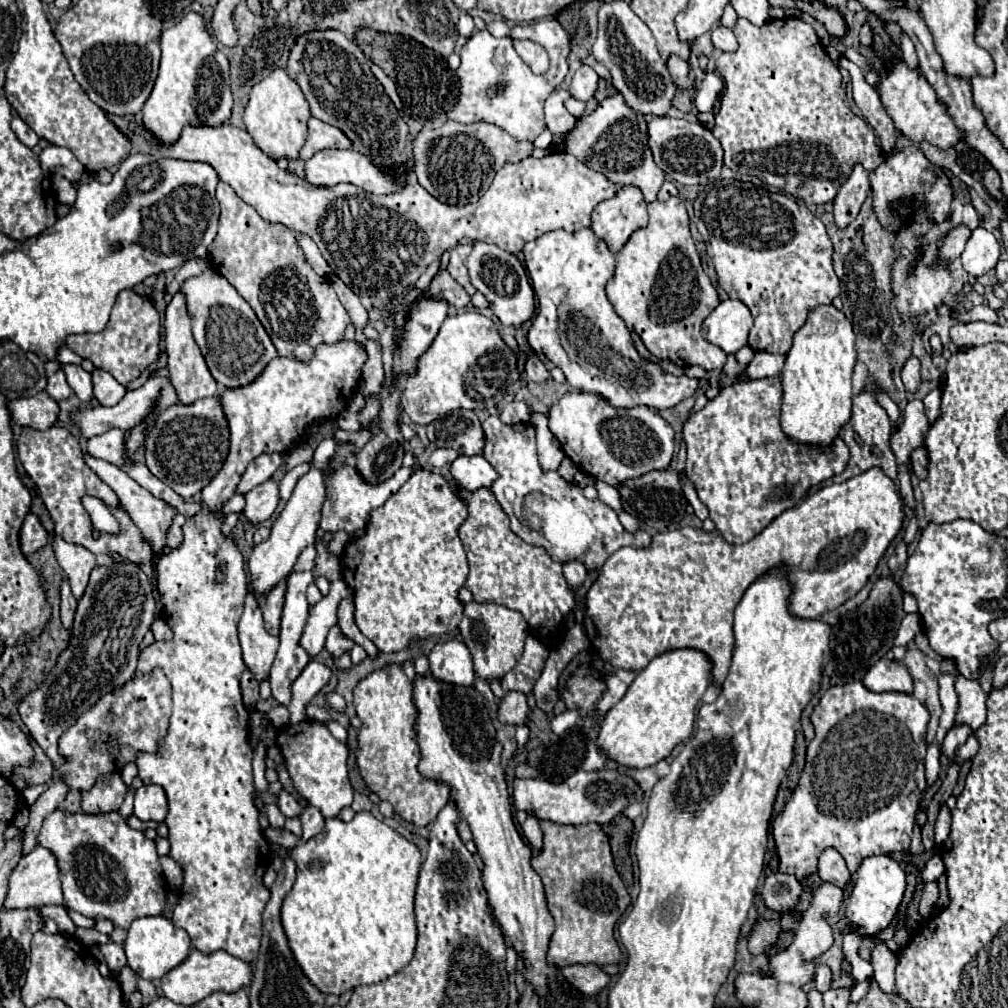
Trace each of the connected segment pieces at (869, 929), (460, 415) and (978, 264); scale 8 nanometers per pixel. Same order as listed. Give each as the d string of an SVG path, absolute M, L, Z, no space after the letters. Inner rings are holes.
M869 856L859 864L855 872L855 886L849 900L845 900L845 914L851 916L851 924L859 930L861 936L873 936L877 930L889 926L891 918L899 908L903 892L905 892L905 870L899 866L899 862L895 862L891 856Z
M453 410L427 426L427 436L439 448L457 448L461 454L483 454L485 434L473 410Z
M977 226L971 232L967 246L961 254L961 264L971 276L979 278L995 268L999 260L999 252L1001 252L1001 246L995 234L991 234L983 226Z

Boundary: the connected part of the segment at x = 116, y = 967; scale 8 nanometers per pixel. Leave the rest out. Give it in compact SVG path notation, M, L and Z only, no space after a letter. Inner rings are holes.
M107 944L107 946L101 946L101 952L109 964L109 970L113 974L119 974L121 968L127 964L127 958L125 958L125 952L123 952L123 946L121 944Z

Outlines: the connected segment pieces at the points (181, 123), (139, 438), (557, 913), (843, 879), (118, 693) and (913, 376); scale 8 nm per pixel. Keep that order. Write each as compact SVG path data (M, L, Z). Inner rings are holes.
M189 12L179 24L161 34L161 66L139 122L163 146L175 144L185 126L221 126L231 118L229 62L223 54L217 54L217 46L203 24L201 14Z
M145 420L145 422L141 422L141 424L137 424L137 426L133 426L131 428L131 436L127 438L127 442L125 442L125 446L127 446L127 456L131 458L131 452L135 452L137 448L141 448L143 446L143 430L145 430L145 426L147 426L149 422Z
M539 820L543 830L543 848L531 860L533 870L541 876L549 910L557 922L549 944L549 964L567 968L573 964L617 964L621 948L617 946L613 928L627 910L631 898L619 878L609 840L599 824L557 824Z
M829 848L821 854L821 858L819 858L819 878L823 882L831 882L839 888L845 888L849 884L851 872L849 872L843 856L837 850Z
M151 670L141 678L133 676L121 690L115 690L91 706L81 718L65 730L59 740L61 756L65 758L61 774L69 788L79 792L89 790L101 774L121 772L127 762L135 760L137 750L157 752L157 738L165 734L171 714L169 680L161 670Z
M915 356L909 358L909 362L905 364L903 372L901 372L903 384L907 388L907 392L917 392L919 384L921 384L921 376L919 376L919 360Z

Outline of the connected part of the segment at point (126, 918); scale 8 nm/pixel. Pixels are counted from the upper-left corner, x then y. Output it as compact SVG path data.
M57 810L47 820L47 838L39 838L39 842L45 848L49 848L59 862L59 870L63 876L61 890L67 908L93 920L111 920L115 928L123 930L127 930L135 918L157 916L163 912L167 890L163 886L165 878L155 850L155 842L145 838L143 832L129 828L117 812L93 816L93 814L71 814Z

